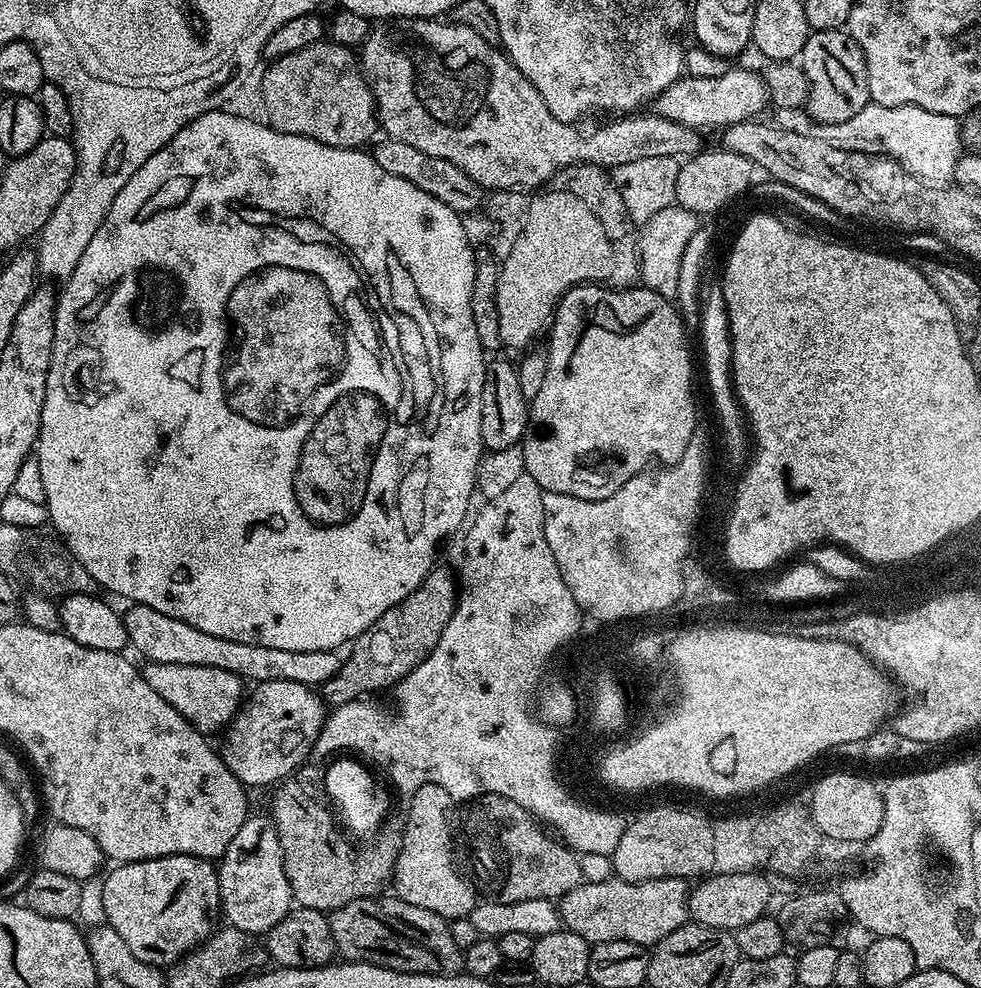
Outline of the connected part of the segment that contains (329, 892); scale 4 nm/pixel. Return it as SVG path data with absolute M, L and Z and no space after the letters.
M296 778L283 781L276 790L270 819L278 830L286 878L290 882L292 899L299 907L327 914L338 906L346 906L346 902L379 897L387 884L389 887L404 841L399 827L381 827L371 837L372 848L359 848L336 829L328 813L329 805L319 804Z

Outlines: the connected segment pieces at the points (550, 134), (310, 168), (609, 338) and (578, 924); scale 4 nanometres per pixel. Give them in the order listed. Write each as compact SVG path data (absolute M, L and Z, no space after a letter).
M452 22L452 84L448 84L444 90L436 90L436 94L432 94L432 110L430 110L430 114L436 116L438 120L452 124L452 130L448 130L448 132L438 132L438 130L430 128L430 132L436 132L436 134L430 138L430 142L422 142L422 138L420 138L420 140L418 140L418 138L410 138L408 134L404 134L404 132L406 132L406 122L404 122L404 112L398 108L398 106L400 106L400 104L398 104L398 102L400 102L400 94L398 94L400 90L396 90L396 88L400 88L398 84L400 84L402 80L406 80L410 68L408 68L406 62L400 62L400 60L396 62L396 52L390 52L388 48L382 48L380 42L378 42L378 36L380 36L380 34L374 34L369 31L367 38L363 42L362 53L364 52L364 60L362 56L362 71L368 83L372 85L372 97L376 99L376 118L379 127L382 129L383 135L389 140L396 140L400 136L404 136L406 141L410 140L410 142L416 142L416 147L422 150L422 154L430 154L434 158L446 158L446 162L454 162L454 164L458 166L458 169L464 170L481 189L536 190L541 186L547 185L548 180L561 169L576 164L596 164L600 168L611 170L618 166L622 166L626 162L639 162L641 158L670 158L671 156L687 158L701 151L702 144L700 144L699 136L701 133L697 131L695 127L688 127L676 121L671 121L670 118L660 117L655 114L649 114L649 116L640 116L644 114L624 114L619 118L609 119L612 120L609 124L604 124L601 128L594 129L593 132L579 132L579 130L576 129L577 125L575 123L554 118L554 114L550 114L550 110L546 110L546 102L542 102L542 94L538 94L538 90L534 90L534 86L518 70L518 66L514 66L514 62L511 58L501 51L496 44L486 42L486 38L482 38L482 34L474 34L474 30L470 30L470 26L462 26L455 22Z
M217 110L217 111L215 111L215 112L203 112L203 113L202 113L202 114L201 114L201 116L199 116L199 117L198 117L198 118L194 118L194 122L190 122L190 123L189 123L189 124L187 124L187 125L186 125L186 126L182 126L182 130L178 130L178 134L174 134L174 138L170 138L170 142L166 142L166 146L162 146L162 150L158 150L158 151L157 151L157 152L155 152L155 153L154 153L154 154L150 154L150 158L146 158L146 162L142 162L142 166L138 166L138 170L137 170L137 171L136 171L136 172L135 172L135 173L134 173L134 178L130 178L130 182L126 182L126 186L122 186L122 190L118 190L118 198L114 198L114 203L112 203L112 205L111 205L111 206L110 206L110 210L109 210L109 211L108 211L108 213L107 213L107 214L106 214L106 218L105 218L105 219L104 219L104 221L103 221L103 222L102 222L102 226L98 226L98 234L94 234L94 238L90 238L90 246L86 246L86 254L82 254L82 258L81 258L81 260L80 260L80 261L79 261L79 262L78 262L78 266L74 266L74 274L73 274L73 275L72 275L72 276L70 276L70 277L68 277L68 279L67 279L67 280L65 280L65 281L63 281L63 284L62 284L62 287L61 287L61 288L64 288L64 289L62 289L62 290L61 290L61 289L59 289L59 292L58 292L58 299L57 299L57 301L56 301L56 317L55 317L55 318L54 318L54 346L53 346L53 347L52 347L52 361L51 361L51 362L50 362L50 366L49 366L49 367L48 367L48 377L47 377L47 378L46 378L46 398L45 398L45 399L44 399L44 401L43 401L43 402L42 402L42 422L41 422L41 423L40 423L40 433L39 433L39 434L38 434L38 438L37 438L37 439L36 439L36 447L35 447L35 449L34 449L34 459L35 459L35 461L36 461L36 465L37 465L37 466L38 466L38 470L42 470L42 486L46 486L46 498L45 498L45 499L44 499L44 504L46 504L46 505L47 505L47 509L48 509L48 520L49 520L49 521L50 521L50 524L51 524L51 527L52 527L52 528L53 528L53 529L54 529L54 532L55 532L55 534L56 534L56 536L58 536L58 537L59 537L59 538L60 538L60 539L61 539L61 540L63 540L63 542L64 542L64 544L65 544L65 546L67 546L67 547L68 547L68 549L69 549L69 551L71 551L71 552L72 552L72 554L73 554L73 556L74 556L74 558L76 558L76 559L77 559L77 560L78 560L78 562L79 562L79 563L80 563L80 564L81 564L81 566L82 566L82 567L85 567L85 568L86 568L86 570L88 570L88 571L89 571L89 574L90 574L90 575L91 575L91 576L92 576L92 577L93 577L93 579L94 579L94 580L95 580L95 583L96 583L96 584L97 584L97 585L99 585L99 587L100 587L100 588L101 588L101 586L102 586L102 587L104 587L104 588L105 588L105 590L106 590L106 591L108 591L108 592L113 592L113 594L114 594L114 595L116 595L116 596L125 596L125 598L126 598L126 599L128 599L128 602L131 602L131 603L132 603L132 604L141 604L141 605L142 605L142 606L150 606L150 610L158 610L158 611L159 611L159 612L160 612L160 613L161 613L161 614L166 614L166 618L178 618L178 622L187 622L187 624L189 624L189 626L194 626L194 627L196 627L196 629L197 629L197 630L203 630L203 631L204 631L204 632L205 632L205 634L218 634L218 638L230 638L230 642L250 642L250 643L251 643L251 644L257 644L257 645L258 645L258 646L274 646L274 650L326 650L326 651L327 651L327 652L330 652L330 651L333 651L333 650L340 650L340 647L342 647L342 646L343 646L343 644L344 644L344 643L345 643L345 644L344 644L344 647L345 647L345 645L347 645L347 644L348 644L348 643L349 643L349 642L351 642L351 641L354 641L354 640L356 640L356 639L357 639L357 638L359 638L359 637L360 637L360 635L362 635L362 634L363 634L363 633L364 633L364 632L365 632L365 630L366 630L366 629L367 629L367 628L369 628L369 627L370 627L370 626L374 626L374 622L378 622L378 618L382 618L382 614L386 614L386 610L390 610L390 606L394 606L394 605L395 605L395 604L397 604L397 603L398 603L398 602L402 602L402 598L406 598L406 597L407 597L407 596L408 596L408 595L410 595L410 593L411 593L411 592L412 592L412 591L414 591L414 590L415 590L415 588L417 588L417 587L418 587L418 585L419 585L419 584L420 584L420 583L421 583L421 582L423 582L423 580L424 580L424 579L426 579L426 578L427 578L427 577L428 577L428 573L429 573L429 572L431 572L431 571L432 571L432 569L433 569L433 567L434 567L434 565L435 565L435 564L436 564L436 563L437 563L437 560L436 560L436 547L438 547L438 546L439 546L439 544L440 544L440 543L442 543L442 542L443 542L443 540L444 540L444 539L446 539L446 538L447 538L447 536L448 536L448 535L450 535L450 534L451 534L451 532L456 532L456 531L458 531L458 530L459 530L459 528L460 528L460 523L462 523L462 524L461 524L461 528L462 528L462 525L463 525L463 524L464 524L464 523L465 523L465 521L467 521L467 520L468 520L468 519L469 519L469 516L470 516L470 511L469 511L469 512L468 512L468 503L470 503L470 502L471 502L471 500L472 500L472 492L473 492L473 496L474 496L474 493L475 493L475 492L476 492L476 491L477 491L477 487L476 487L476 471L477 471L477 470L478 470L478 466L479 466L479 465L480 465L480 458L481 458L481 455L482 455L482 453L483 453L483 452L484 452L484 451L485 451L485 446L484 446L484 443L483 443L483 442L482 442L482 382L483 382L483 381L484 381L484 365L485 365L485 363L486 363L486 349L485 349L485 348L484 348L484 347L483 347L483 346L481 346L481 344L480 344L480 339L479 339L479 338L478 338L478 330L474 330L474 318L473 318L473 317L472 317L472 311L471 311L471 310L470 310L470 298L471 298L471 297L472 297L472 287L473 287L473 286L474 286L474 274L475 274L475 273L476 273L476 254L475 254L475 251L474 251L474 244L471 244L471 242L470 242L470 241L468 241L468 232L467 232L467 230L466 230L466 229L464 229L464 224L463 224L463 222L462 222L462 221L460 221L460 220L463 220L463 219L462 219L462 216L461 216L461 213L459 213L459 212L456 212L456 211L455 211L455 210L453 210L453 209L451 209L451 208L450 208L450 206L446 206L446 202L438 202L438 198L434 198L434 194L426 194L426 190L418 190L418 186L414 186L414 182L406 182L406 178L398 178L398 174L386 174L386 170L382 170L382 166L378 166L378 162L374 162L374 158L373 158L373 157L372 157L372 155L371 155L371 154L369 154L369 153L368 153L368 152L367 152L367 151L364 151L364 150L357 150L357 149L354 149L354 148L335 148L335 147L334 147L334 146L326 146L326 145L325 145L325 144L323 144L323 143L322 143L322 142L314 142L314 138L306 138L306 137L305 137L305 136L299 136L299 135L298 135L298 134L286 134L286 133L285 133L285 132L279 132L279 131L278 131L278 130L277 130L277 128L274 128L274 127L272 127L272 125L271 125L271 124L269 124L269 123L267 123L267 122L261 122L261 124L259 124L259 122L258 122L258 121L256 121L256 120L247 120L247 118L246 118L246 117L244 117L244 116L235 116L235 114L234 114L234 113L232 113L232 112L228 112L228 111L229 111L229 110Z
M586 283L579 285L575 288L568 289L563 296L560 297L555 309L554 315L550 321L550 333L552 332L552 341L549 342L548 348L546 347L546 355L548 358L548 365L546 366L546 379L542 382L542 390L538 390L538 394L530 402L528 409L528 430L522 441L522 447L524 450L524 470L526 475L530 478L534 478L534 482L538 482L538 486L544 489L545 492L557 492L558 494L573 495L578 499L604 499L614 494L616 490L624 482L629 482L630 478L634 478L639 472L647 469L652 465L670 465L680 459L683 452L688 448L689 444L693 443L694 437L692 436L696 432L696 404L692 401L692 356L688 353L688 336L685 323L681 319L681 315L677 309L677 305L673 303L667 296L660 296L654 290L643 286L629 286L621 287L617 290L615 287L601 286L599 283Z
M613 878L606 882L579 883L565 896L559 897L558 907L563 927L567 931L578 934L589 946L602 942L634 942L651 946L666 938L674 930L678 930L683 924L689 923L688 894L690 884L684 878L658 878L646 882L626 882L619 878Z

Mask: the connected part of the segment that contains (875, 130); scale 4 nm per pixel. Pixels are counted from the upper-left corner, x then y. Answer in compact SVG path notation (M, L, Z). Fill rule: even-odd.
M869 102L857 114L854 121L856 127L855 147L862 152L870 152L881 156L890 156L903 164L913 176L925 182L948 182L955 177L956 164L962 155L960 142L960 120L955 116L934 114L934 110L922 110L918 106L882 106Z

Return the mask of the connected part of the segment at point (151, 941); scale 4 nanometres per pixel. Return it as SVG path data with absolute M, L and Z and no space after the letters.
M163 856L162 858L154 858L153 860L139 860L138 862L130 862L129 864L117 863L116 868L108 877L103 877L102 897L103 909L105 910L105 918L107 927L113 928L115 932L122 938L122 942L126 942L126 946L130 946L134 958L138 958L147 964L155 964L157 966L171 966L176 961L181 960L183 956L188 955L193 948L197 947L201 942L208 939L217 927L216 916L221 915L220 911L220 887L218 886L218 868L211 860L199 860L197 856Z

